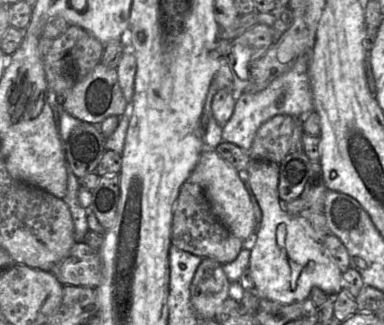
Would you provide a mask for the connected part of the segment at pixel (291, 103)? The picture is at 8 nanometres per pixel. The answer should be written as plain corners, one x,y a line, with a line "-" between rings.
308,53
299,56
287,72
275,78
264,90
257,93
244,93
238,97
231,118
222,127
223,141
235,144
249,154
258,129
272,117
286,114
294,118
304,118
314,111
308,75
309,61

